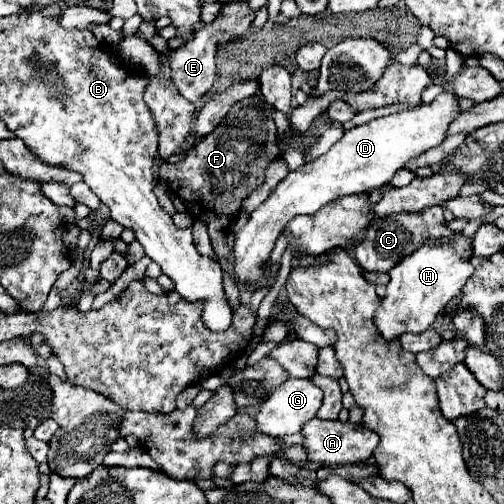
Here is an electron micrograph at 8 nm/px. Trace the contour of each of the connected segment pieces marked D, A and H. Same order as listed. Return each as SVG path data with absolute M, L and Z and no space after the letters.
M442 91L432 103L420 103L414 109L396 111L380 119L372 119L364 125L348 129L340 141L336 141L328 153L318 157L312 163L306 163L288 173L284 181L272 191L272 195L250 213L248 223L236 233L234 243L234 273L240 283L252 285L264 279L266 261L274 249L276 239L280 237L284 225L294 219L298 213L312 215L322 205L342 197L356 195L362 191L372 191L390 183L394 173L402 169L410 159L420 153L438 147L446 139L446 131L454 117L458 117L460 105L450 91Z
M310 419L306 425L302 425L304 441L302 447L306 451L308 461L320 461L322 465L346 465L346 463L366 463L376 445L378 445L378 435L362 429L362 425L352 425L350 421L340 423L340 421L322 421L322 419Z
M462 233L454 235L454 239L430 239L414 253L398 261L388 273L390 283L386 285L386 295L380 301L376 311L378 331L386 341L400 337L402 333L422 333L426 331L440 311L444 311L446 303L462 291L474 267L470 265L470 239Z

